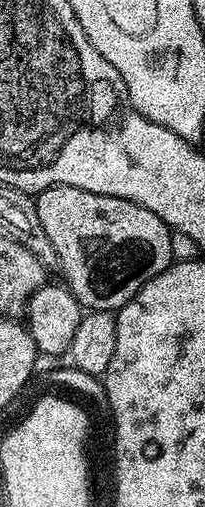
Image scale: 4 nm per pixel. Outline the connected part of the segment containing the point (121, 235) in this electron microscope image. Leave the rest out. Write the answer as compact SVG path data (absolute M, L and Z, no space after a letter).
M66 185L47 187L43 192L36 194L35 200L39 223L43 231L47 231L51 247L55 247L57 265L65 276L63 284L73 292L75 299L86 310L122 309L148 281L155 279L155 275L174 264L175 256L171 251L174 234L169 226L163 223L163 219L155 215L155 211L147 211L147 207L139 207L139 203Z

